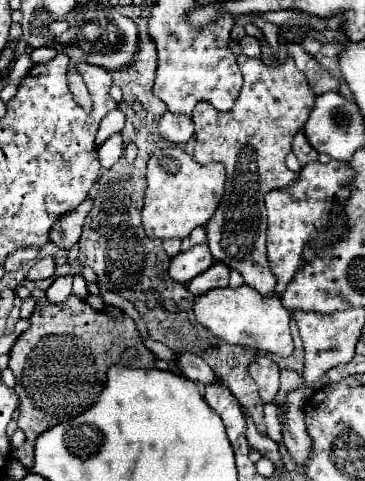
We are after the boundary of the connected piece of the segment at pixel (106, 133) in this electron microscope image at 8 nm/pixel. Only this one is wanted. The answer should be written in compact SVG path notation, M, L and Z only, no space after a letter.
M114 109L114 111L110 111L104 119L102 119L102 123L100 123L100 129L98 129L98 133L96 133L96 147L100 147L112 133L116 133L116 131L122 131L122 127L124 127L124 113L120 111L120 109Z

